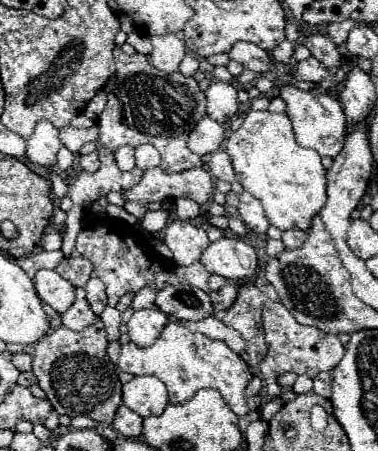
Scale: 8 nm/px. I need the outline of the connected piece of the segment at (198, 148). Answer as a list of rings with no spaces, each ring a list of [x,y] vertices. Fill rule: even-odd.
[[[204,115],[188,135],[188,147],[196,155],[216,151],[222,145],[222,141],[224,141],[224,127],[218,121],[210,119],[208,115]]]

